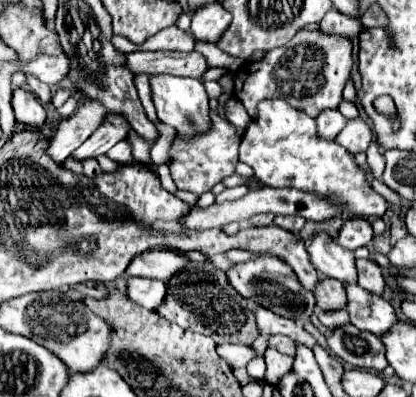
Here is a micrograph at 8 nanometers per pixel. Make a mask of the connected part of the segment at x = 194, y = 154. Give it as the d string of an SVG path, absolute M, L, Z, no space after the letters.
M210 99L209 105L211 108L210 119L212 119L210 129L204 133L196 133L190 139L182 139L180 133L176 133L174 143L168 151L168 167L170 167L172 179L174 179L177 188L196 195L210 191L216 183L230 177L236 169L236 163L238 163L240 137L238 137L234 125L230 125L226 119L222 119L218 115L218 100Z

